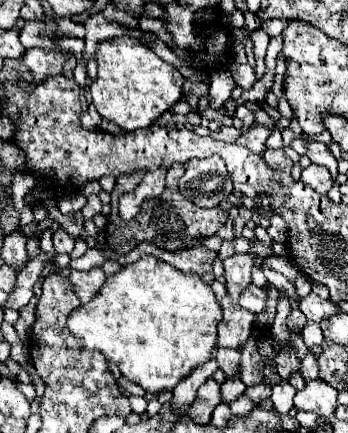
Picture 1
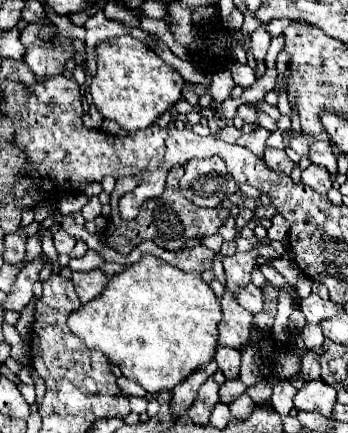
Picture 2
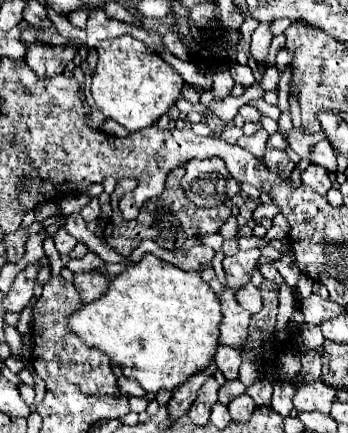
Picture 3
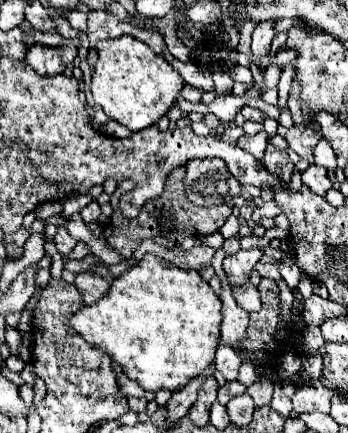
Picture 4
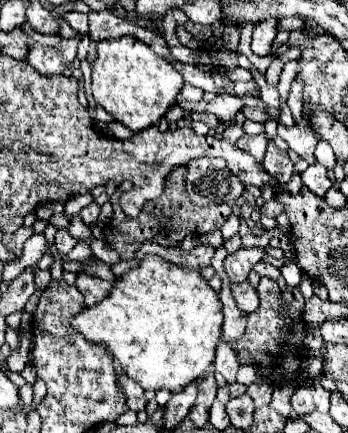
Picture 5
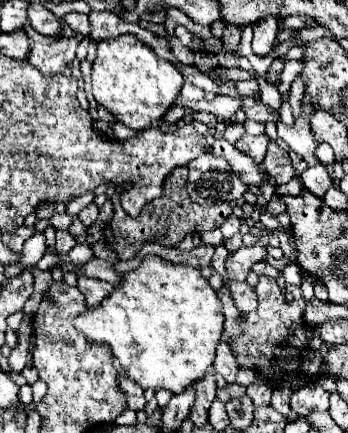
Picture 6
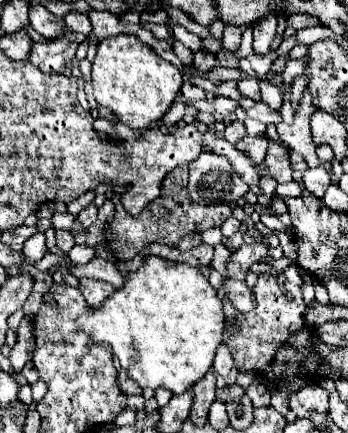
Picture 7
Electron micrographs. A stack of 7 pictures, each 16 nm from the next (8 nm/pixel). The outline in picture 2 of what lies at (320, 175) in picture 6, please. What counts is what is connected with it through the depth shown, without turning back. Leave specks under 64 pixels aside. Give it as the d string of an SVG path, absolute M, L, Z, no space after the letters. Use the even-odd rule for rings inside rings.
M310 164L306 170L302 170L302 182L306 186L310 186L312 190L320 192L322 196L332 188L330 172L324 166L318 166L318 164Z

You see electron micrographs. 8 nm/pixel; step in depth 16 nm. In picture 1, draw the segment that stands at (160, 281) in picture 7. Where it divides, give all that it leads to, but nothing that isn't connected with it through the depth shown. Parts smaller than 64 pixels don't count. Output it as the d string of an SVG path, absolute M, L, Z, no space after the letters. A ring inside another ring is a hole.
M144 254L138 262L124 266L118 274L110 276L94 300L82 304L68 316L70 332L88 348L102 352L112 364L116 364L128 380L140 384L146 392L158 394L162 390L174 390L194 368L212 358L218 338L218 322L222 320L222 308L212 288L202 282L194 272L180 272L174 266Z

